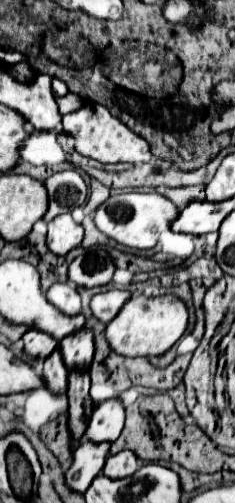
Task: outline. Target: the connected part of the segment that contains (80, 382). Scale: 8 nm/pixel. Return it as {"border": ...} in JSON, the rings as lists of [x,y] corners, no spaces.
{"border":[[[68,371],[68,377],[70,377],[70,383],[68,383],[68,401],[70,401],[68,425],[70,425],[72,439],[80,441],[84,435],[84,429],[86,429],[86,425],[82,423],[82,415],[84,415],[84,397],[88,397],[88,387],[86,387],[88,371]]]}

